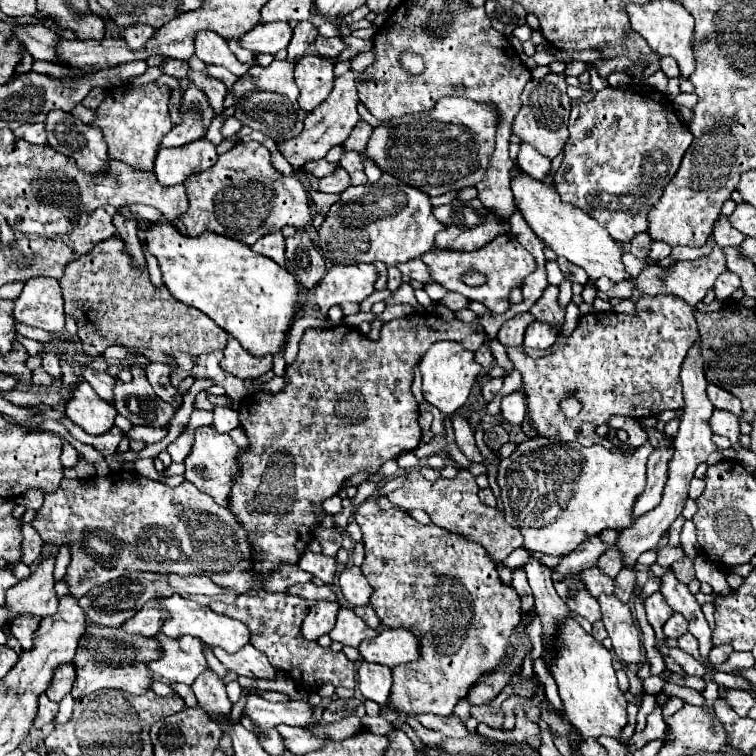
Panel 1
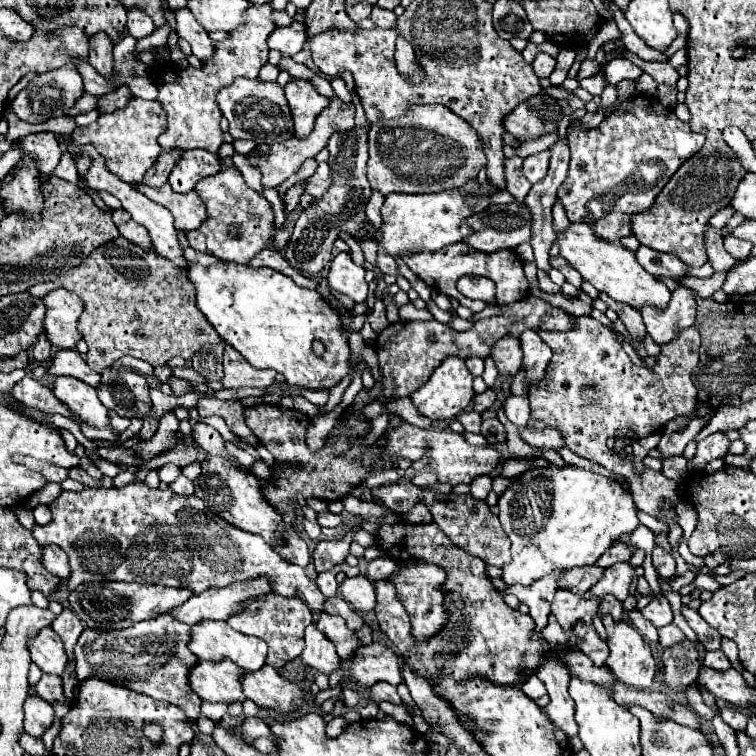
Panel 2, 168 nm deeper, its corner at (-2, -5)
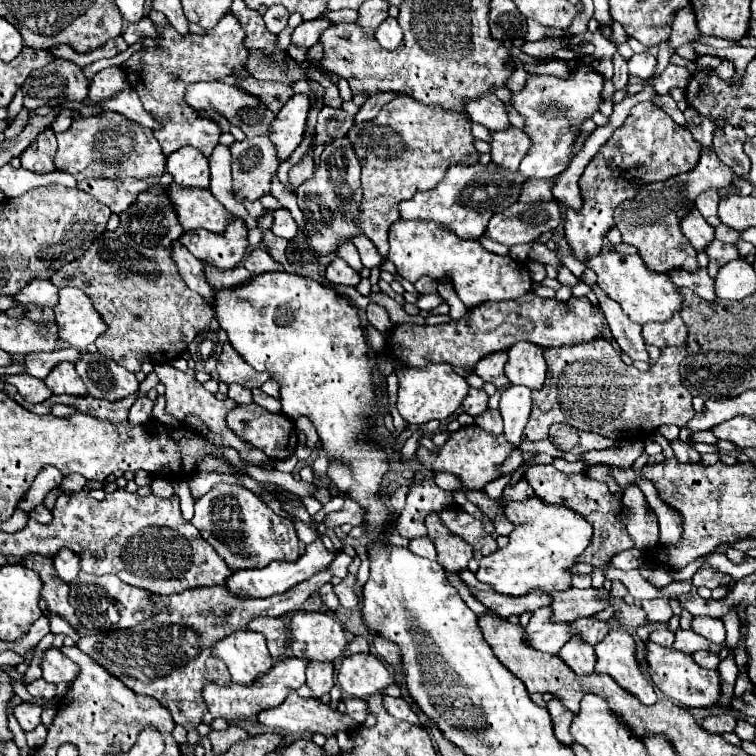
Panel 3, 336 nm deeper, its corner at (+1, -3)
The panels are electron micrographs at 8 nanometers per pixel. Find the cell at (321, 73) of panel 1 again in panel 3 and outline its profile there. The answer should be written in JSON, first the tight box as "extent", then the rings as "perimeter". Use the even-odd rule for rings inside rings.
{"extent":[270,95,310,161],"perimeter":[[[296,95],[278,111],[274,125],[270,127],[270,141],[276,145],[278,157],[284,161],[298,147],[304,133],[304,123],[310,111],[310,97]]]}

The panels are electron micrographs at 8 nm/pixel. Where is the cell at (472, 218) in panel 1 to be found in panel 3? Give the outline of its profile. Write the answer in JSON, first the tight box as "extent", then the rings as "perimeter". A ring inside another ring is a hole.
{"extent":[484,199,560,245],"perimeter":[[[556,199],[544,203],[514,203],[508,209],[494,213],[484,237],[490,237],[502,245],[532,243],[540,233],[552,231],[560,225],[560,207]]]}

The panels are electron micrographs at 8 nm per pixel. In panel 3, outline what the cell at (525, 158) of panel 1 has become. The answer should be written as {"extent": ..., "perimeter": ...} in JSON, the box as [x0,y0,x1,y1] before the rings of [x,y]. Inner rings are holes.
{"extent":[512,65,604,179],"perimeter":[[[582,65],[570,73],[568,79],[558,79],[552,75],[530,75],[524,89],[512,95],[512,103],[520,115],[524,115],[524,131],[532,139],[532,147],[520,163],[520,173],[524,177],[548,179],[560,175],[570,165],[570,145],[578,137],[578,127],[588,119],[600,105],[604,77]]]}

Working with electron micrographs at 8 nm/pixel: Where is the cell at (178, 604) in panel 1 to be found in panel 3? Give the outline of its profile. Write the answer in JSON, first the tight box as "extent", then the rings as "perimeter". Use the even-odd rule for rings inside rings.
{"extent":[210,631,272,685],"perimeter":[[[232,631],[228,637],[218,639],[218,641],[210,647],[210,651],[212,651],[212,657],[216,657],[216,659],[220,659],[220,661],[226,663],[232,681],[234,681],[234,683],[240,683],[240,685],[252,683],[260,673],[266,673],[266,671],[272,667],[272,657],[270,657],[270,653],[268,653],[266,637],[262,637],[262,633]]]}

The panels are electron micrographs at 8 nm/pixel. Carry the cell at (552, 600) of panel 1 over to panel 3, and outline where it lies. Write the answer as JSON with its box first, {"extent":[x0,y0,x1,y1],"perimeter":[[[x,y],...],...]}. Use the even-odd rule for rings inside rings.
{"extent":[546,699,574,745],"perimeter":[[[550,699],[546,703],[546,709],[550,711],[550,717],[552,717],[552,725],[554,725],[554,733],[558,737],[558,741],[562,741],[564,745],[570,745],[574,739],[570,735],[570,723],[574,719],[574,713],[570,713],[562,701],[558,699]]]}

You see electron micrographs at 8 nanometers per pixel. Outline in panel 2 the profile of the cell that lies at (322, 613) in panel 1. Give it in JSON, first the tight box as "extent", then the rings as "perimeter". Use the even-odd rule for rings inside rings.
{"extent":[301,625,341,675],"perimeter":[[[311,625],[305,629],[305,649],[303,649],[301,659],[303,659],[303,663],[315,667],[317,671],[321,671],[325,675],[331,675],[333,671],[337,671],[339,663],[341,663],[335,647],[329,645],[325,635],[321,635]]]}

